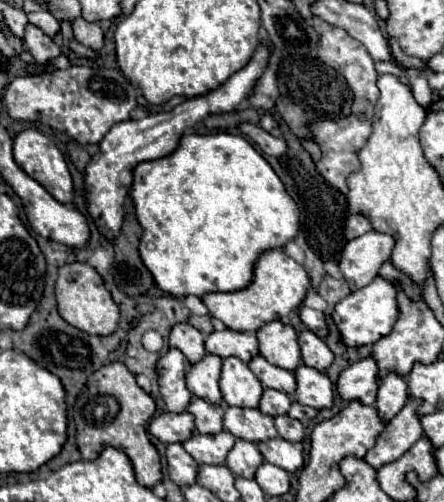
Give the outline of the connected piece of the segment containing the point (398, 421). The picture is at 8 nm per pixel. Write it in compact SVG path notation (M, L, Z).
M410 398L408 404L386 424L386 428L376 440L376 446L364 456L366 462L370 462L370 466L380 468L398 460L418 438L424 436L418 416L420 404L422 400Z

